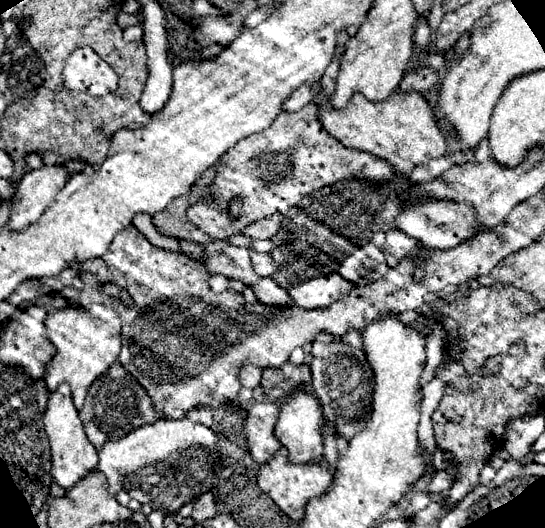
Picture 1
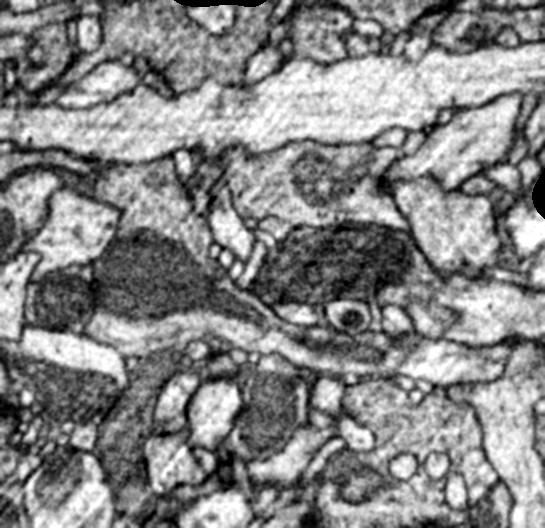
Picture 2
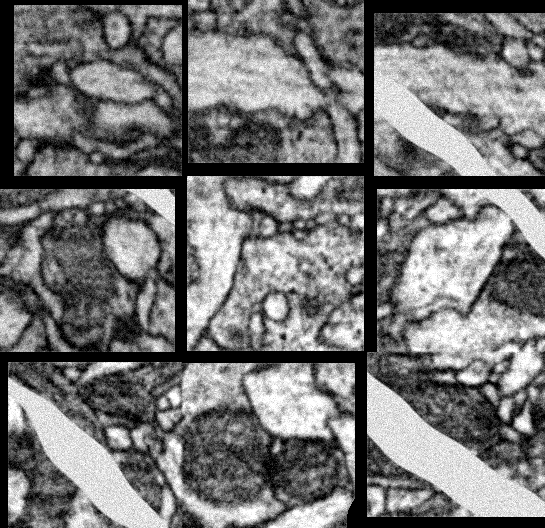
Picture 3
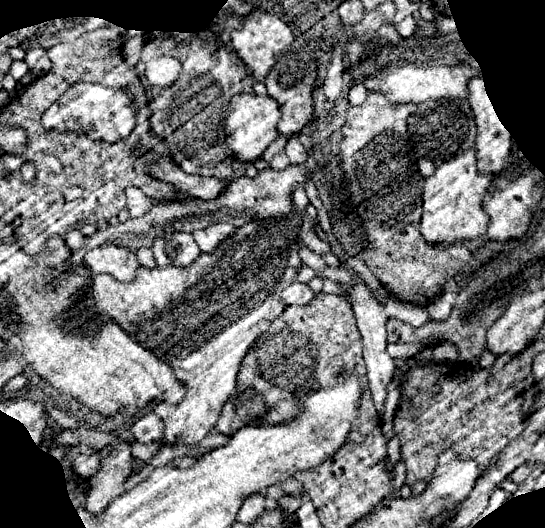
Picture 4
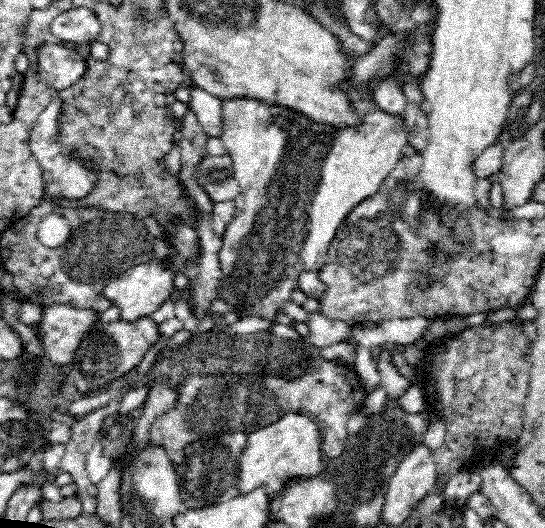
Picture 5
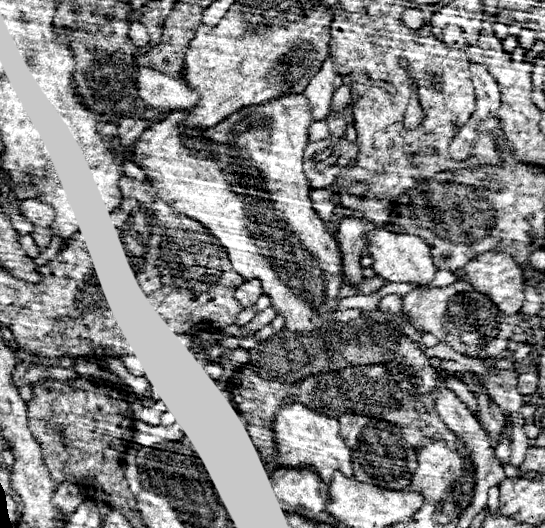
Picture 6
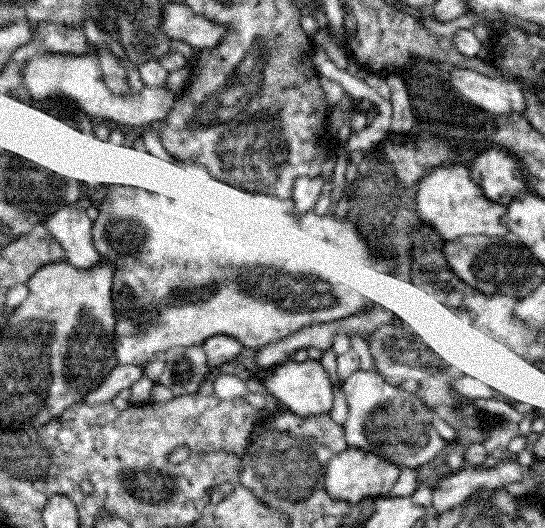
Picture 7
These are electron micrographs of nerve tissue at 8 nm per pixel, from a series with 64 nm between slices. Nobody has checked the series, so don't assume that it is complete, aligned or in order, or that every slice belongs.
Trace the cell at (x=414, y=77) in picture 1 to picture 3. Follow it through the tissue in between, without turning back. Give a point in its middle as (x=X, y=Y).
(x=443, y=212)

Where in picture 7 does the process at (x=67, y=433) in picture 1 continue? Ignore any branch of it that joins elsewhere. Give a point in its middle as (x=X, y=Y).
(x=542, y=228)

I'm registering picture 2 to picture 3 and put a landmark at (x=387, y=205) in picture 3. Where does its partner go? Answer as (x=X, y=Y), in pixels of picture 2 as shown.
(x=519, y=176)

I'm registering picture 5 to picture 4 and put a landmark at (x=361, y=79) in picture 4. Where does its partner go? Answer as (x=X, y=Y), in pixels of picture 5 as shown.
(x=131, y=412)

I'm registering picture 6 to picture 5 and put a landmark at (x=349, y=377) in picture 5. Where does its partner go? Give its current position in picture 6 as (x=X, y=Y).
(x=239, y=379)

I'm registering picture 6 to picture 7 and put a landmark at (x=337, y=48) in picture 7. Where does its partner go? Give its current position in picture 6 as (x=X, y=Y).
(x=104, y=380)

